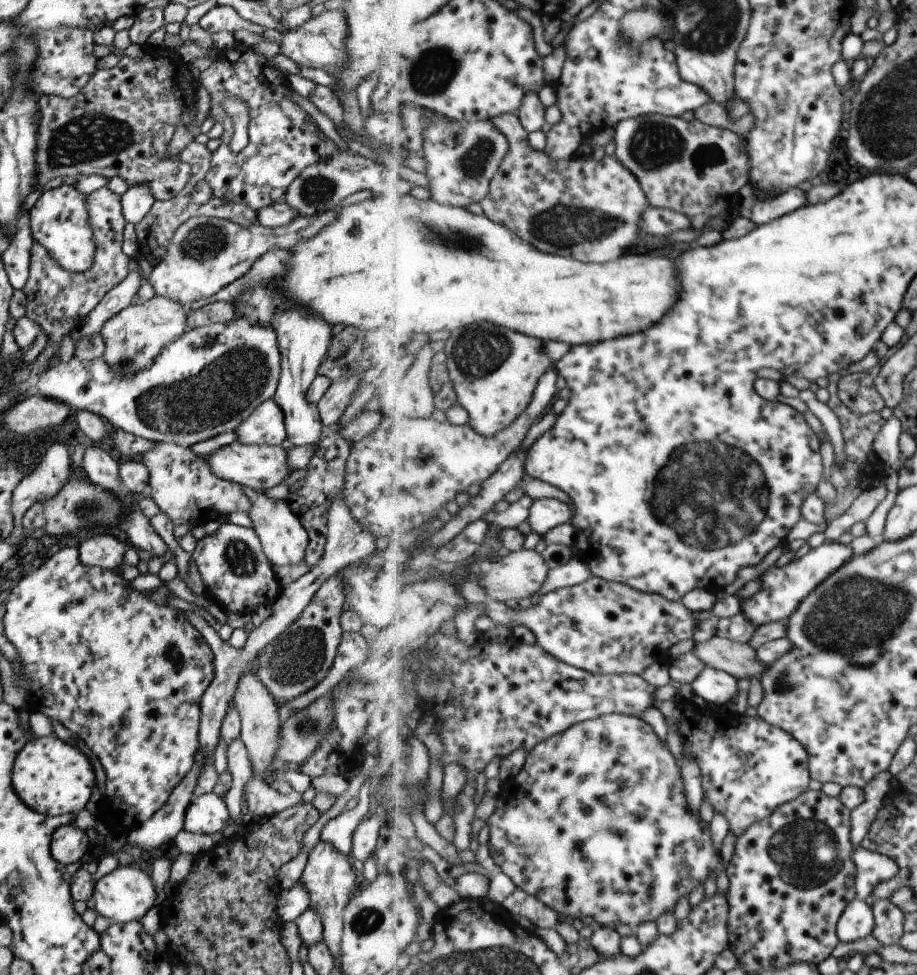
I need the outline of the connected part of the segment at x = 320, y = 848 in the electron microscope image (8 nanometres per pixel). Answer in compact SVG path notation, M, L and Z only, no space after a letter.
M318 840L308 852L308 859L299 881L308 894L308 908L316 912L322 924L322 941L334 959L339 959L342 937L342 910L349 902L349 891L359 886L359 878L351 868L347 856L339 853L331 844Z

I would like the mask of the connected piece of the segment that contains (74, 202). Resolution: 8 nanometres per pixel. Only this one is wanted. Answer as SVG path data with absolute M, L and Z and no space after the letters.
M60 185L42 192L25 218L35 242L42 244L60 267L83 272L91 266L94 253L93 235L87 222L84 195L71 185Z

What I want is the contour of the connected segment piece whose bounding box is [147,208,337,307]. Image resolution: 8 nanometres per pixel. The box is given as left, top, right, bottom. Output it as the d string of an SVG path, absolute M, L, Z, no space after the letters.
M327 209L308 217L295 217L289 224L274 229L261 225L242 227L214 217L191 217L174 230L163 258L151 266L147 282L155 295L187 307L192 300L211 296L243 276L265 251L289 251L296 243L313 238L324 226L335 220L336 210Z

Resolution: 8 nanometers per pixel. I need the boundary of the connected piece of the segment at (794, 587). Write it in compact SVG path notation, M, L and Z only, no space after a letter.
M827 541L820 547L807 552L803 558L795 558L781 568L772 569L771 566L759 576L760 580L763 580L761 590L745 602L742 610L757 627L789 619L798 610L802 602L824 580L827 580L829 575L837 572L853 558L853 548L850 545Z

